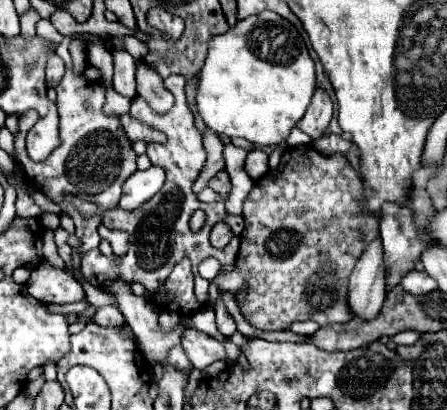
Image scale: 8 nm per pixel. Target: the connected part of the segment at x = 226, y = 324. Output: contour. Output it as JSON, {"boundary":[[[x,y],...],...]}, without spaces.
{"boundary":[[[218,287],[220,297],[218,299],[217,306],[215,308],[215,318],[217,329],[220,333],[234,333],[237,331],[237,326],[233,318],[227,312],[227,309],[222,300],[223,291]]]}

